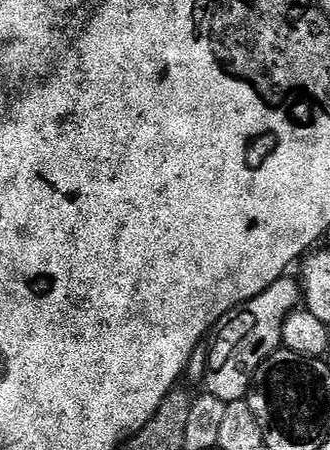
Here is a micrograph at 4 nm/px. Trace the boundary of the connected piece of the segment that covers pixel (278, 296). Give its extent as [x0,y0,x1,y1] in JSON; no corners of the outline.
[206,278,301,404]

